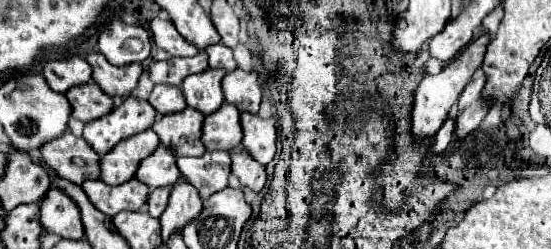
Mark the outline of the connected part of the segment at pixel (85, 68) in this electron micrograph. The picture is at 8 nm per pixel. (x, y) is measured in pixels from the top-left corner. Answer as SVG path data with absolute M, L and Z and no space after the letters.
M81 56L47 60L43 66L43 76L55 92L67 92L71 86L91 80L91 66Z

